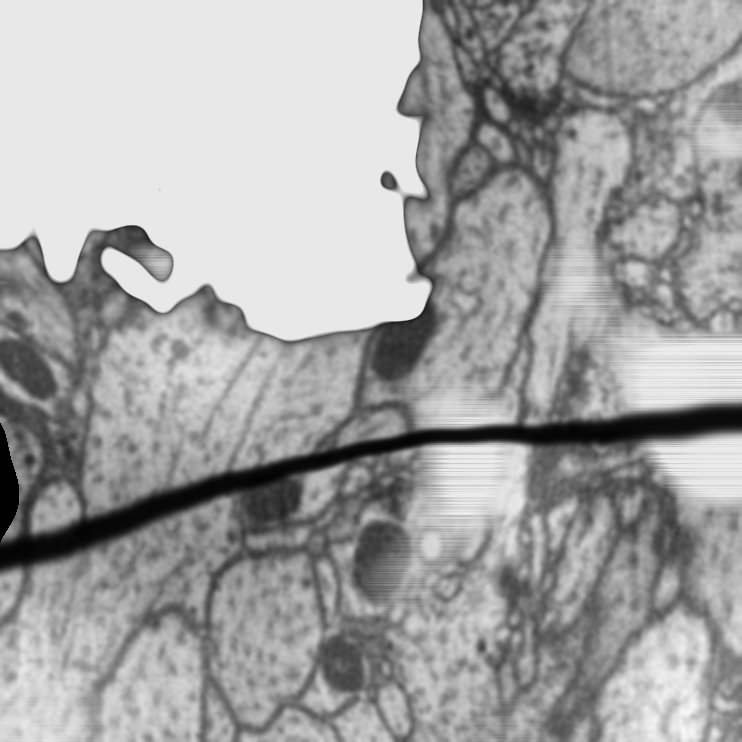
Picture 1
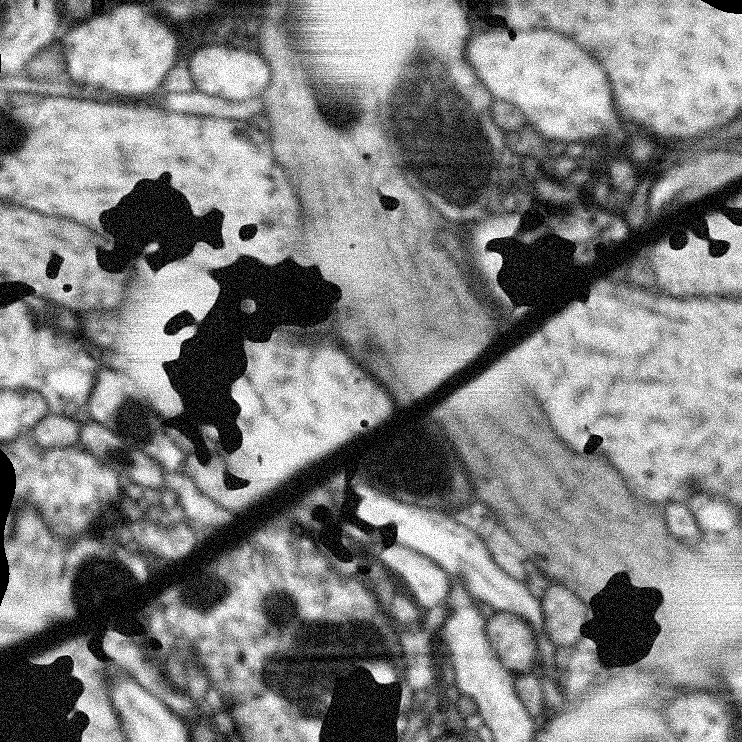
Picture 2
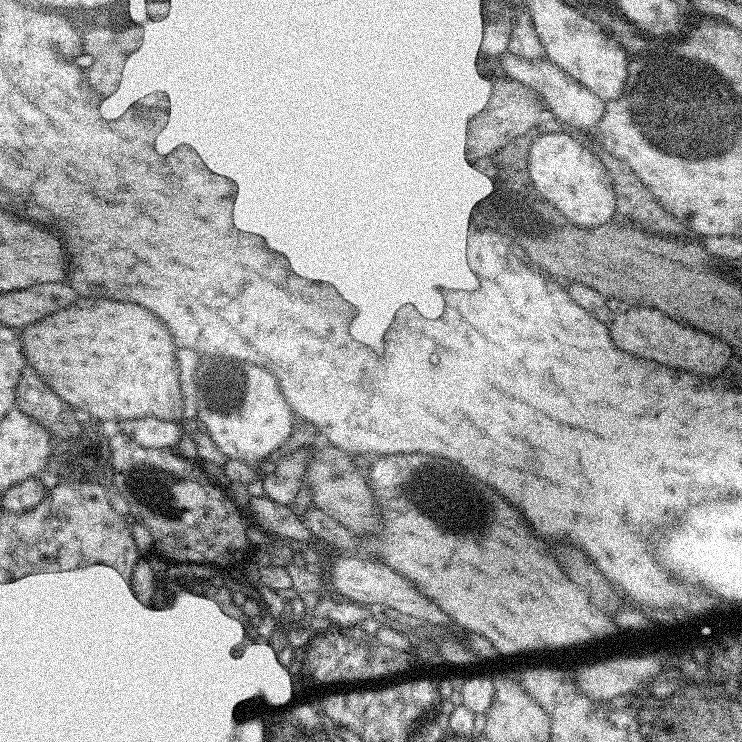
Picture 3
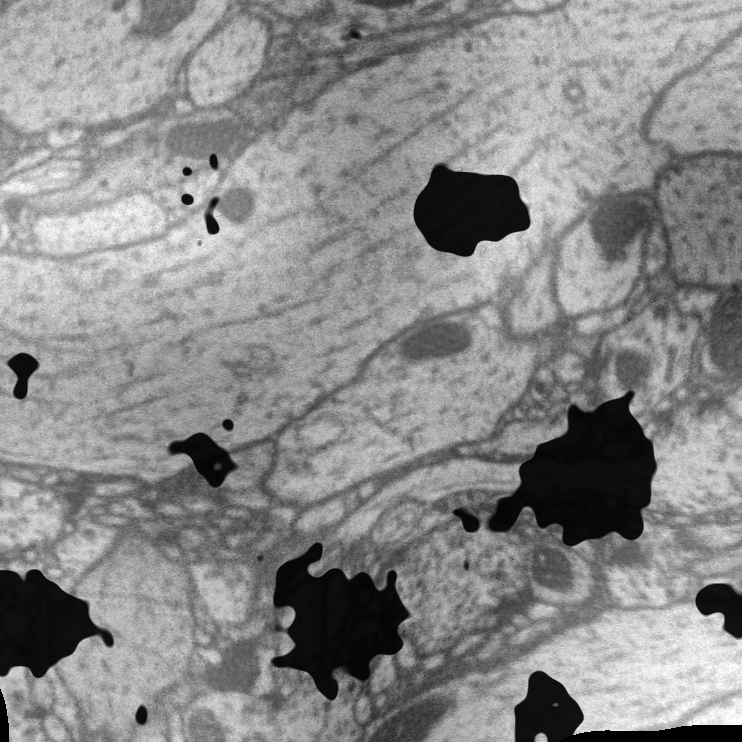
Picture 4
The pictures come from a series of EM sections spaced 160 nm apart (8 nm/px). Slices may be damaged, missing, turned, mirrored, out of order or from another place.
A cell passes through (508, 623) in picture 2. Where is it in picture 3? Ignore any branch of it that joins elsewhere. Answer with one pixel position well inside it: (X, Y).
(515, 722)

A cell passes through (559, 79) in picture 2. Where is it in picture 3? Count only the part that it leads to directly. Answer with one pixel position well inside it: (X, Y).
(569, 176)

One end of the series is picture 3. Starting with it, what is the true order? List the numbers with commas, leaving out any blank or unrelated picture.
3, 1, 4, 2

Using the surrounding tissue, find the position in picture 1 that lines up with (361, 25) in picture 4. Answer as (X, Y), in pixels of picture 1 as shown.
(67, 350)

